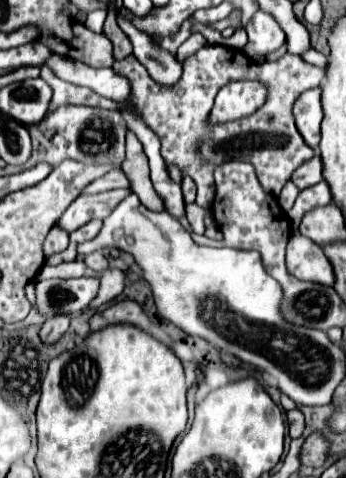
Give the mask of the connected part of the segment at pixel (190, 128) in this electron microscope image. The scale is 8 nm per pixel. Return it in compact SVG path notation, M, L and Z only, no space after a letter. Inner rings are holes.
M204 45L200 51L184 59L182 77L174 85L156 83L134 55L116 61L114 71L120 71L120 75L126 75L130 79L134 87L134 95L130 101L136 105L146 125L162 139L162 157L166 159L166 163L180 167L184 175L190 175L196 181L196 203L204 209L210 207L216 191L216 187L212 185L212 171L216 171L216 167L220 167L226 159L240 159L252 163L266 191L270 191L272 195L280 195L284 183L294 173L294 169L314 155L312 147L304 143L302 135L294 125L292 105L302 91L320 85L324 69L306 63L298 55L286 53L274 63L254 63L240 49L224 45ZM234 79L264 81L268 85L266 103L252 115L236 121L206 121L206 115L210 115L212 111L218 89Z

